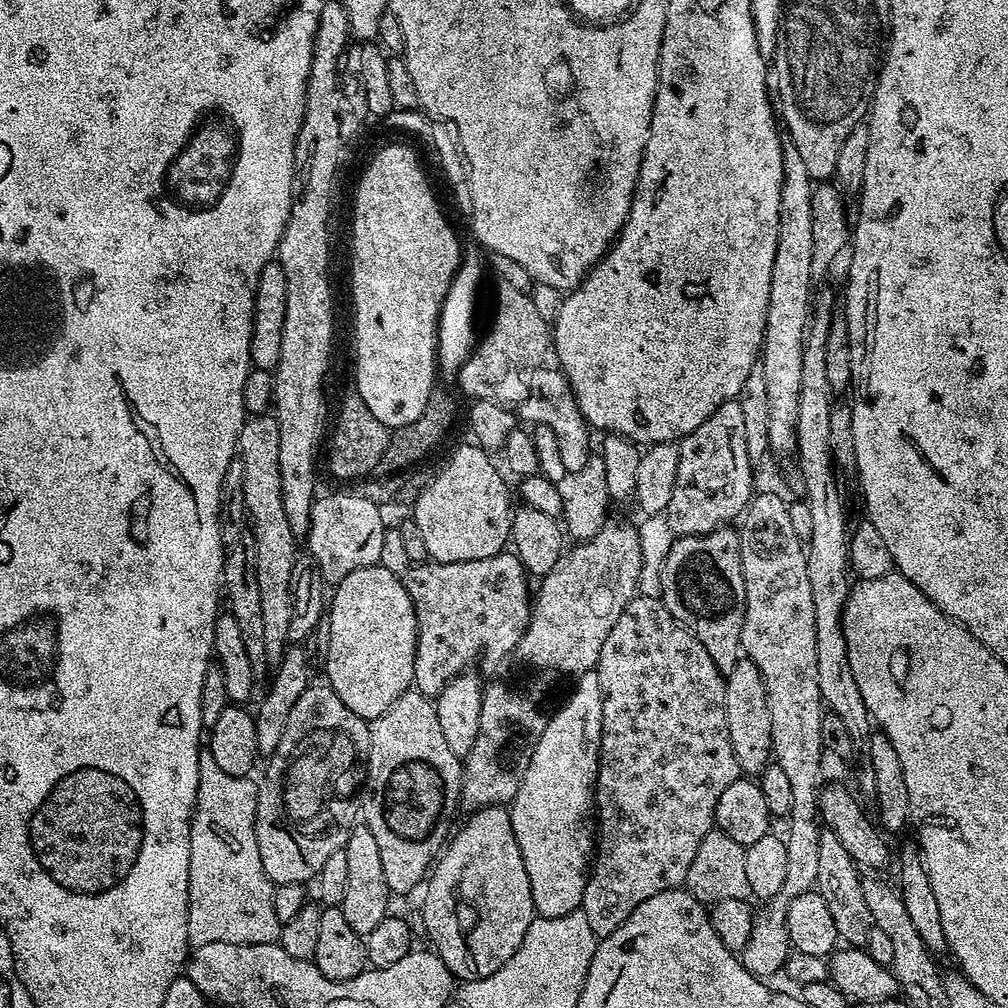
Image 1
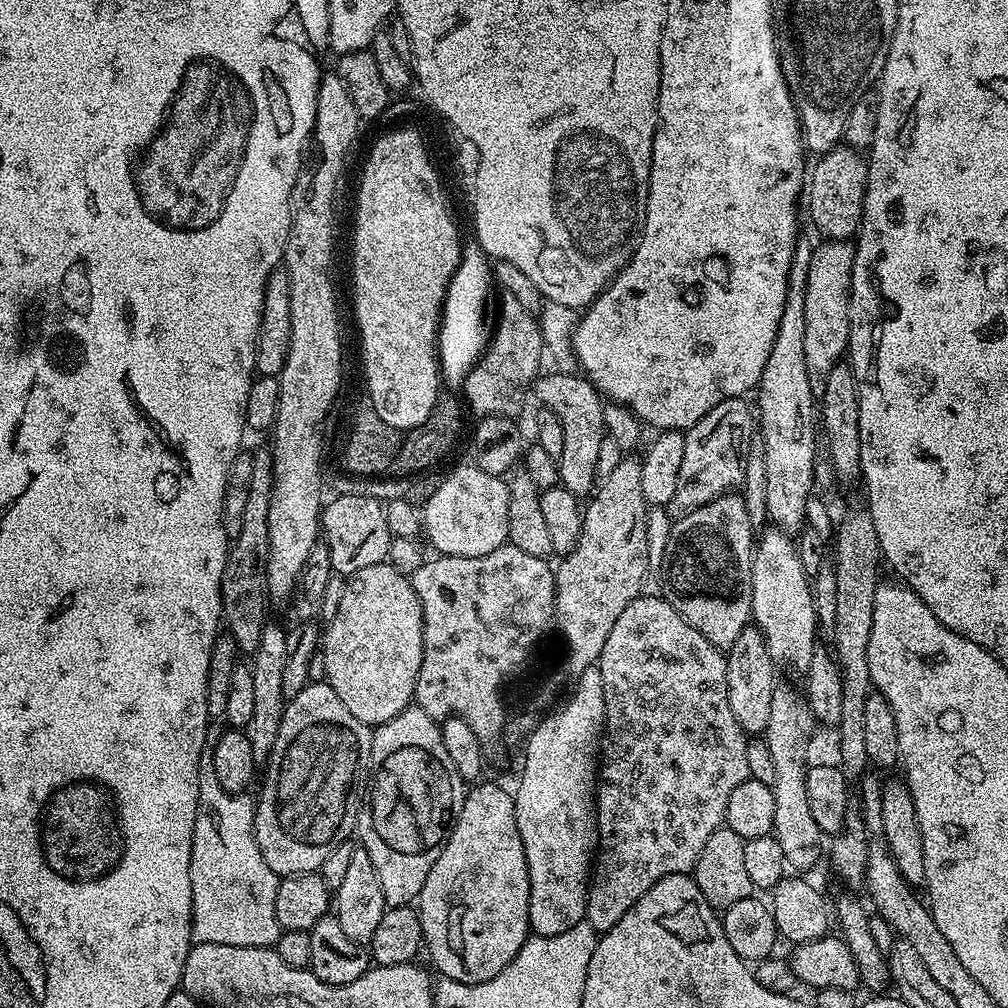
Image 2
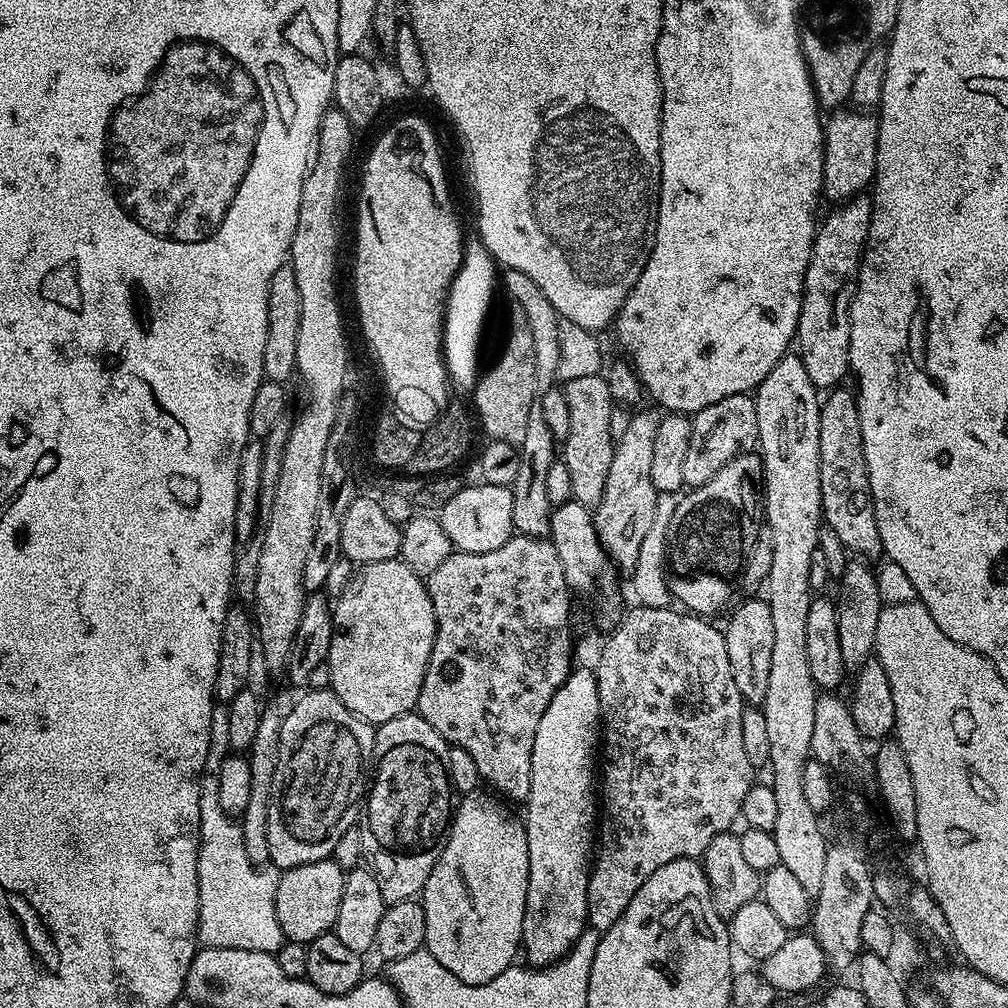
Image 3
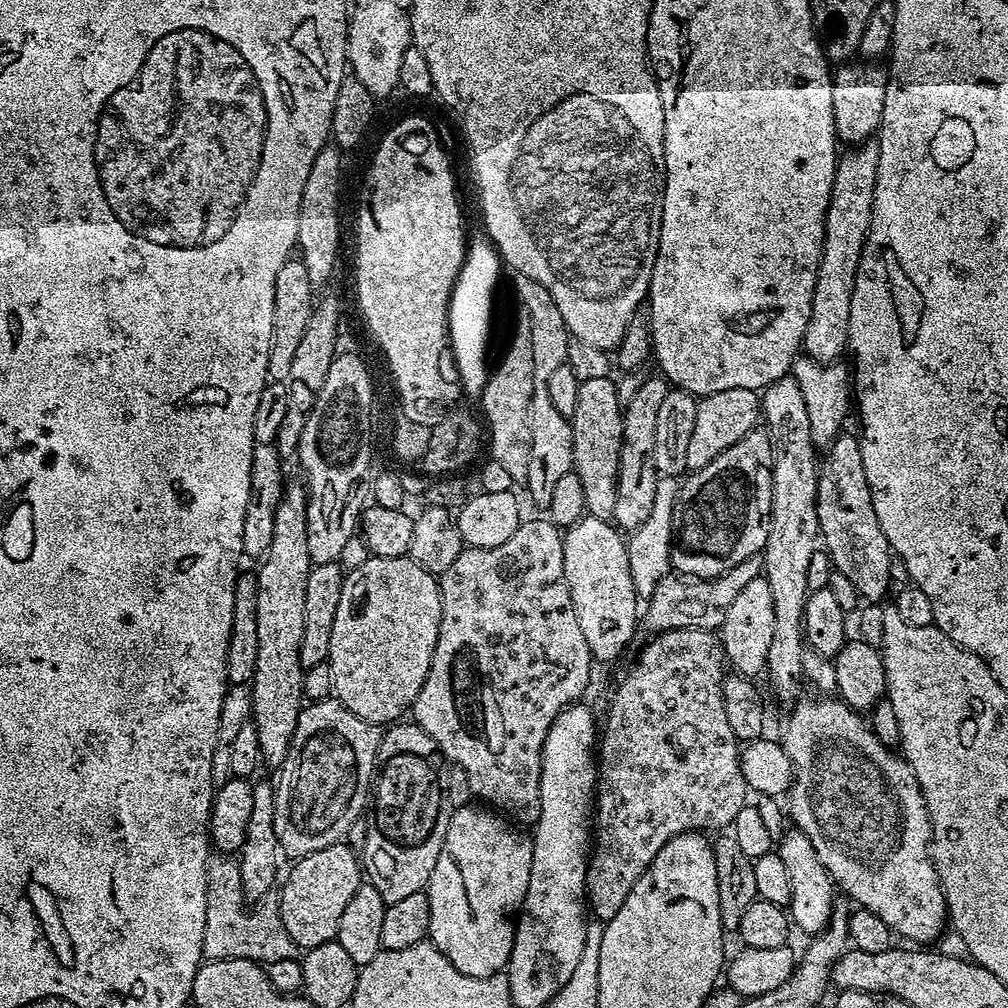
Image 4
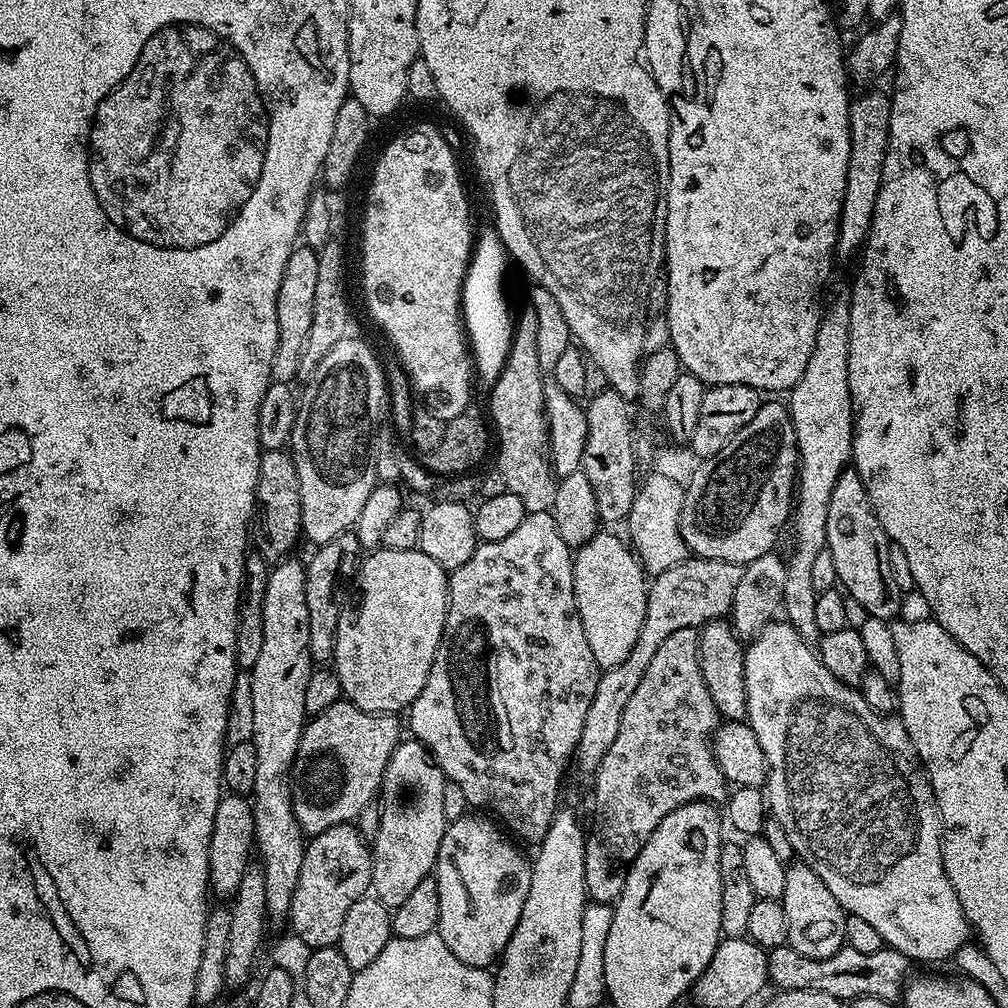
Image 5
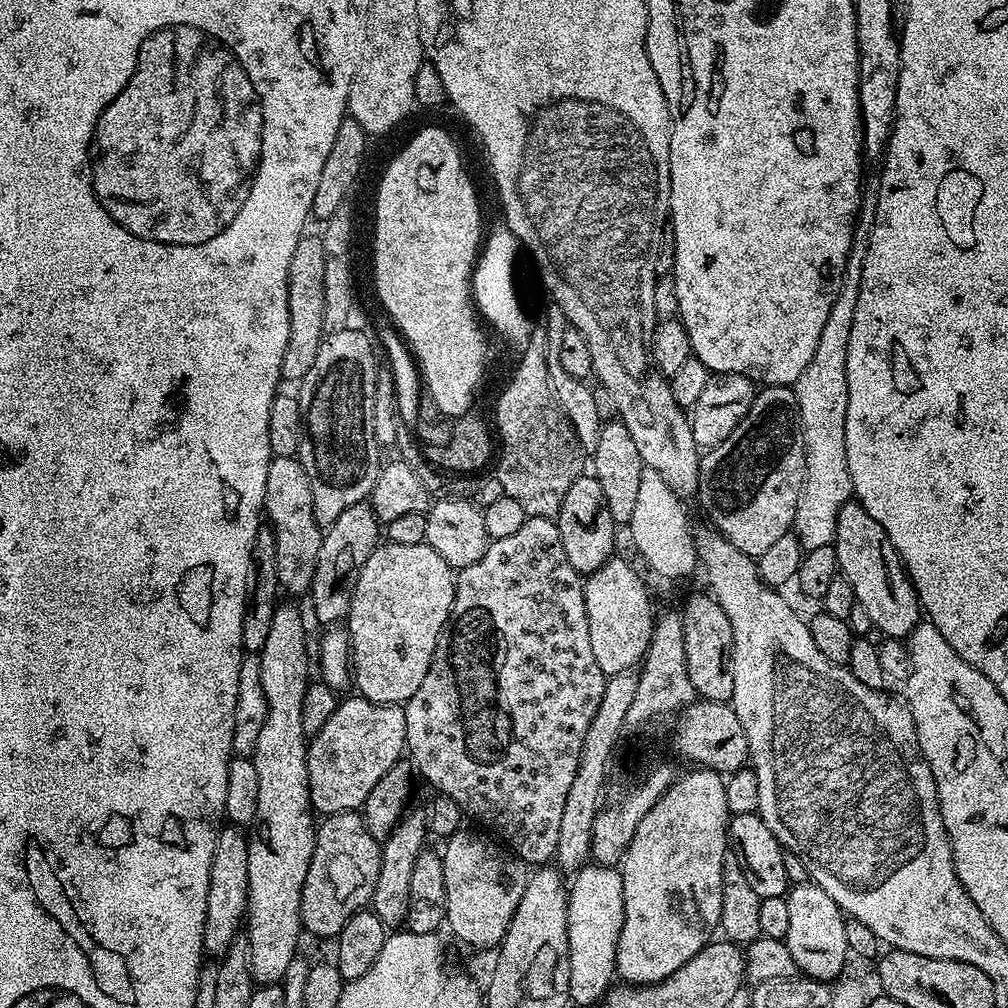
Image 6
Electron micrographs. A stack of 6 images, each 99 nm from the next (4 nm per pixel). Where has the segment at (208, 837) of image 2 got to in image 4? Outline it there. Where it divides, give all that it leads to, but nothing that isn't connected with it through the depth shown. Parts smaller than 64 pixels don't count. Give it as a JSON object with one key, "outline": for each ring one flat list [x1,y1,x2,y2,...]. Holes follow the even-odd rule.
{"outline":[[212,854,208,857,206,870,206,926,202,946,204,956,209,960,225,960,231,956,242,956,246,960,256,960,264,956,265,965,279,960,295,960,298,949,294,938,286,934,282,926,280,901,269,894,244,908,246,901,242,890,239,863,228,854]]}

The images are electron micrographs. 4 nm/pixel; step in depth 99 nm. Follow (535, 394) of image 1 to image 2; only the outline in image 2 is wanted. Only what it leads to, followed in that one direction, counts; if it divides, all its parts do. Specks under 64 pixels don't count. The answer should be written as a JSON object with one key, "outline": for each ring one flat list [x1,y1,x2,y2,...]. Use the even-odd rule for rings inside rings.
{"outline":[[553,371,553,376,541,375,535,381,534,392,539,403,562,422,562,454,558,458,559,483,570,494,584,498,597,487,598,450,602,450,604,427,604,405,600,391,593,386,587,376,573,372],[544,376,544,377,543,377],[589,491,589,492,588,492],[588,492,588,493,587,493],[585,495,585,496,584,496]]}

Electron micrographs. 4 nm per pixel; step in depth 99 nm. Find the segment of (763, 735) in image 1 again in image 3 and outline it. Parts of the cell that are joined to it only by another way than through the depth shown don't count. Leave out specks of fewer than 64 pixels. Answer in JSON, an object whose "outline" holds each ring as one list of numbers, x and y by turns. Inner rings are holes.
{"outline":[[744,598,731,609,728,628,723,629,726,654,730,658,730,674,734,674,734,686,738,686,740,699,752,706,764,703,766,686,770,682,770,658,774,654,774,618,770,618,770,606,764,598]]}

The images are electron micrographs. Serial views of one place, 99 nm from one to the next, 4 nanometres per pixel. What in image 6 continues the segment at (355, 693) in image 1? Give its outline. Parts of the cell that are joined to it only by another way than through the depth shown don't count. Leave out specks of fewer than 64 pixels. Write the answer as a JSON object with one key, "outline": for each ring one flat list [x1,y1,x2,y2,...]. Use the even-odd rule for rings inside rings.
{"outline":[[381,543,366,558,366,566,358,574,356,589,346,617,348,643,352,645,352,680,355,691,375,704,403,705,414,690,422,686,422,678,430,670,436,644,444,635,448,615,456,597,453,568,429,544,398,546]]}

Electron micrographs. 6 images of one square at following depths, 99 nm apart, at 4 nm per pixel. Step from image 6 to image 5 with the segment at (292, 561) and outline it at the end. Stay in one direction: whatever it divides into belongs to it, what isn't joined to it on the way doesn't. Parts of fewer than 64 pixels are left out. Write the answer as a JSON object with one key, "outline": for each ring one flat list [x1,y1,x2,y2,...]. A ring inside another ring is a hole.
{"outline":[[288,450,261,451,256,487,256,511,250,525,250,540,255,551,269,562,279,562,289,555,296,543,301,543,300,519,302,502,298,486,298,470]]}

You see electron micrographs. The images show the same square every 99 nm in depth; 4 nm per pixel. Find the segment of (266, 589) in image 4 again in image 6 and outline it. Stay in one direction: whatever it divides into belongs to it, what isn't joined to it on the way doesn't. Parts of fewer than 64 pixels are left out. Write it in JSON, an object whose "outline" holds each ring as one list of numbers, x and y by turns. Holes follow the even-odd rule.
{"outline":[[281,603,274,610,274,622,270,622,270,634,266,638,266,646,258,654,260,662,260,681,264,687,264,697,268,699,268,713,262,722,262,730,258,730,258,742,256,749,252,751,251,759,258,770,258,814,250,825,248,836,248,911,246,913,246,935,250,946,250,970,253,981,257,985,280,984,283,981,286,970,290,970,290,962,298,954,296,948,302,937,302,925,300,922,300,907,302,906,302,882,306,882,306,870,310,870,310,858,314,858,314,842,316,841,317,821,314,819,312,803,310,802,310,790,308,789,308,746,302,730,302,702,303,695,310,683,308,677,308,636,304,633,304,620,300,612,292,604]]}

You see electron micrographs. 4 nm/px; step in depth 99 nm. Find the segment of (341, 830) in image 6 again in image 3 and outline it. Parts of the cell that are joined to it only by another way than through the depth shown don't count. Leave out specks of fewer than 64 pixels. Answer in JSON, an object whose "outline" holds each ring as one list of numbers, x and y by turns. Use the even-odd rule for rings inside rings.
{"outline":[[332,858,285,868,280,872,276,917,285,941,307,946,314,938,325,936,335,929,338,906,342,906,345,875,345,869,339,868]]}

